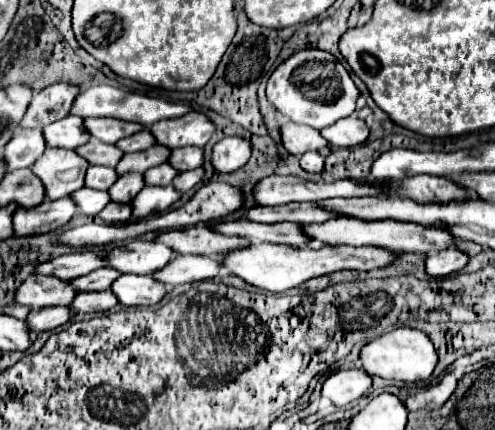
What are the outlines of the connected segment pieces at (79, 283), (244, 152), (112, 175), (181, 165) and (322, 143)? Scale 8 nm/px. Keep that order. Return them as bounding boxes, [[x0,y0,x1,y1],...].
[[71,266,121,292],[213,136,253,172],[85,166,117,190],[169,146,203,172],[281,122,329,156]]

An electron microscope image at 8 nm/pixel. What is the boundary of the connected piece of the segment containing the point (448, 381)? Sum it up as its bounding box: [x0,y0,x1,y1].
[405,372,457,410]

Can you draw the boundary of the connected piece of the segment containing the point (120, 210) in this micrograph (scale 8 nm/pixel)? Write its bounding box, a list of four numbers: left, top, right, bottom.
[99,202,133,222]

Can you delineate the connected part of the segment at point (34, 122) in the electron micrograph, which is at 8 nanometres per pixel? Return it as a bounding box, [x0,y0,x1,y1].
[21,82,79,128]

